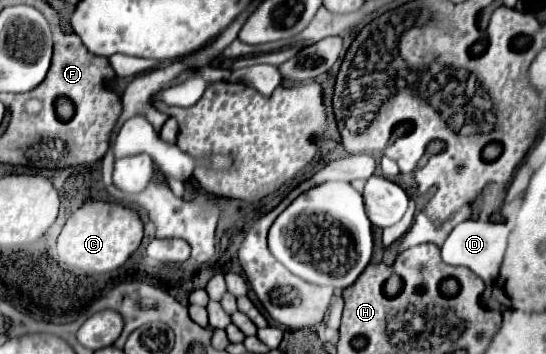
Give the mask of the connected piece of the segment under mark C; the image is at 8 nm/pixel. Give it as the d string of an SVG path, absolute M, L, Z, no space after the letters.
M89 201L73 211L57 239L59 261L85 273L109 273L119 269L143 239L143 221L137 211L119 203Z

